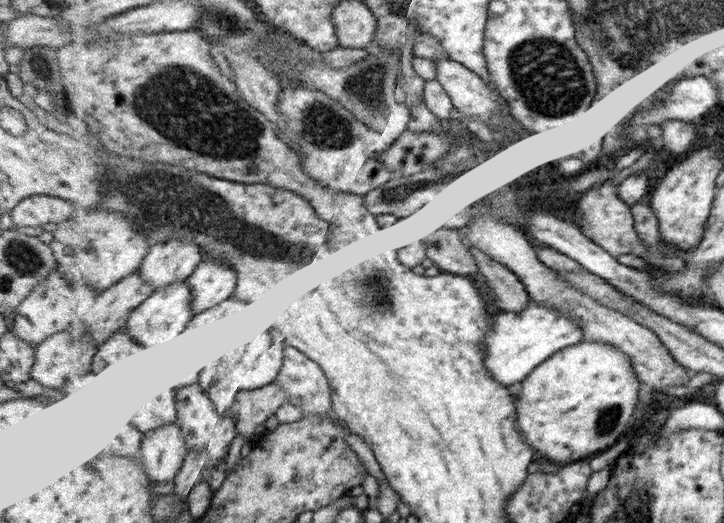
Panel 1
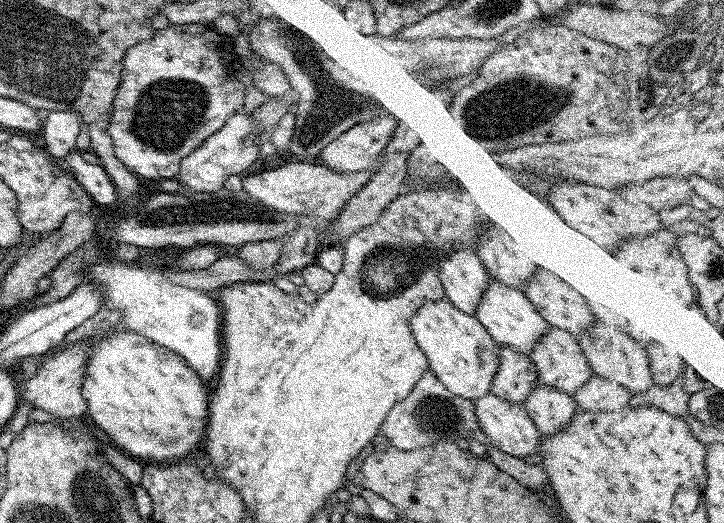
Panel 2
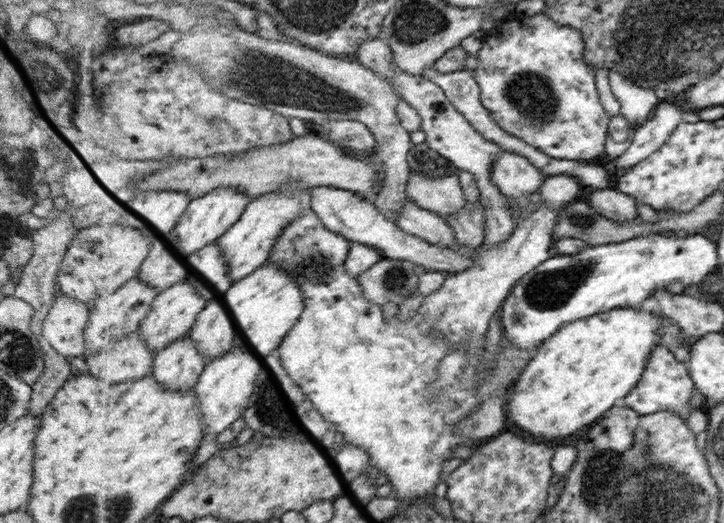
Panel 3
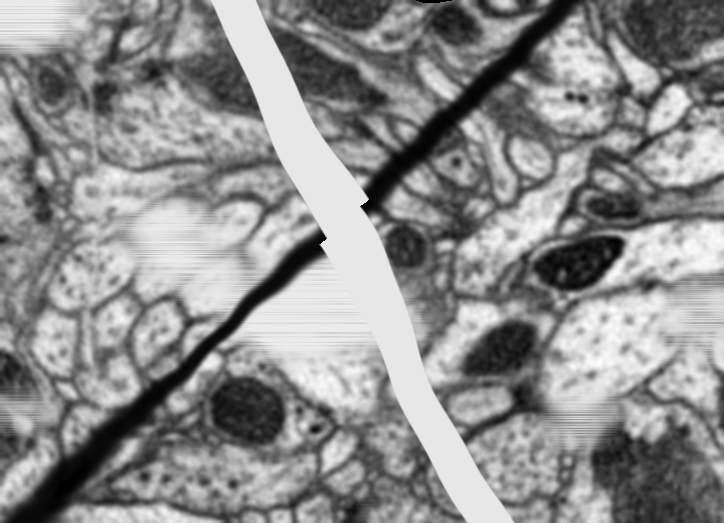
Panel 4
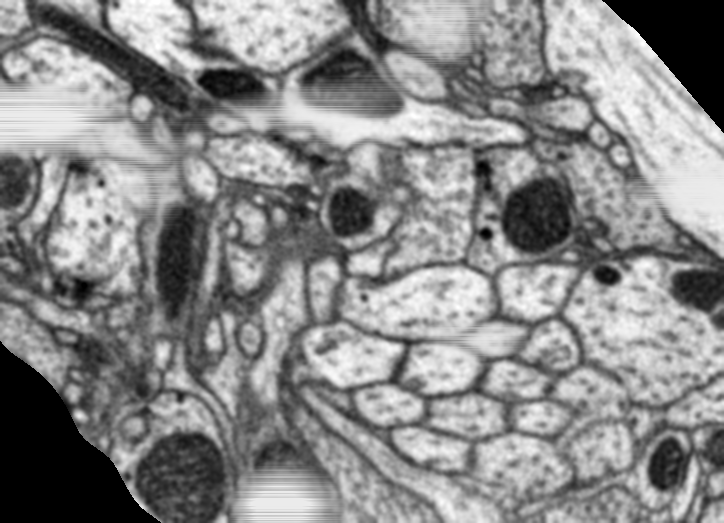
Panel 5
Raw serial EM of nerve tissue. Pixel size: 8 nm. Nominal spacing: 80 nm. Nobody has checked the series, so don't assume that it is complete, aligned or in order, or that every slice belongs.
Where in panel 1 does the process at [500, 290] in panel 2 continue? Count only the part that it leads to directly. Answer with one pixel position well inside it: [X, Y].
[158, 324]

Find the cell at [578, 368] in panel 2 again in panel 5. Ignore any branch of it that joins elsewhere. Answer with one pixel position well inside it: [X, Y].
[505, 378]

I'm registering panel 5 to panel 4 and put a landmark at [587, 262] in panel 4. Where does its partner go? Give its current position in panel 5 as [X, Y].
[236, 88]

